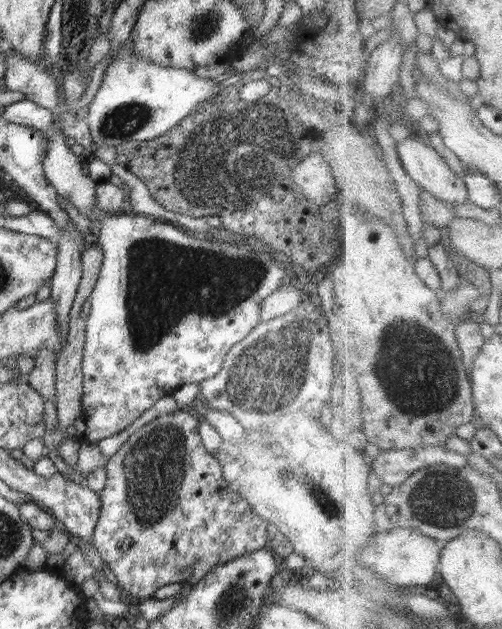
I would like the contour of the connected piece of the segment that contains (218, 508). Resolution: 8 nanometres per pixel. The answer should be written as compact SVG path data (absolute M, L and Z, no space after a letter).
M188 408L177 409L173 413L160 415L154 421L150 421L150 423L132 434L116 454L108 460L106 465L107 482L104 488L99 491L101 506L98 521L93 531L93 543L94 549L101 556L103 562L114 573L116 584L122 589L126 599L131 597L152 598L157 589L169 583L179 583L181 585L198 583L215 566L230 562L243 553L262 549L266 547L269 540L267 529L270 527L270 523L262 516L255 514L250 504L243 497L240 497L236 492L230 491L228 482L222 473L223 469L220 462L211 453L208 453L203 446L199 434L199 419L192 417L188 412Z

